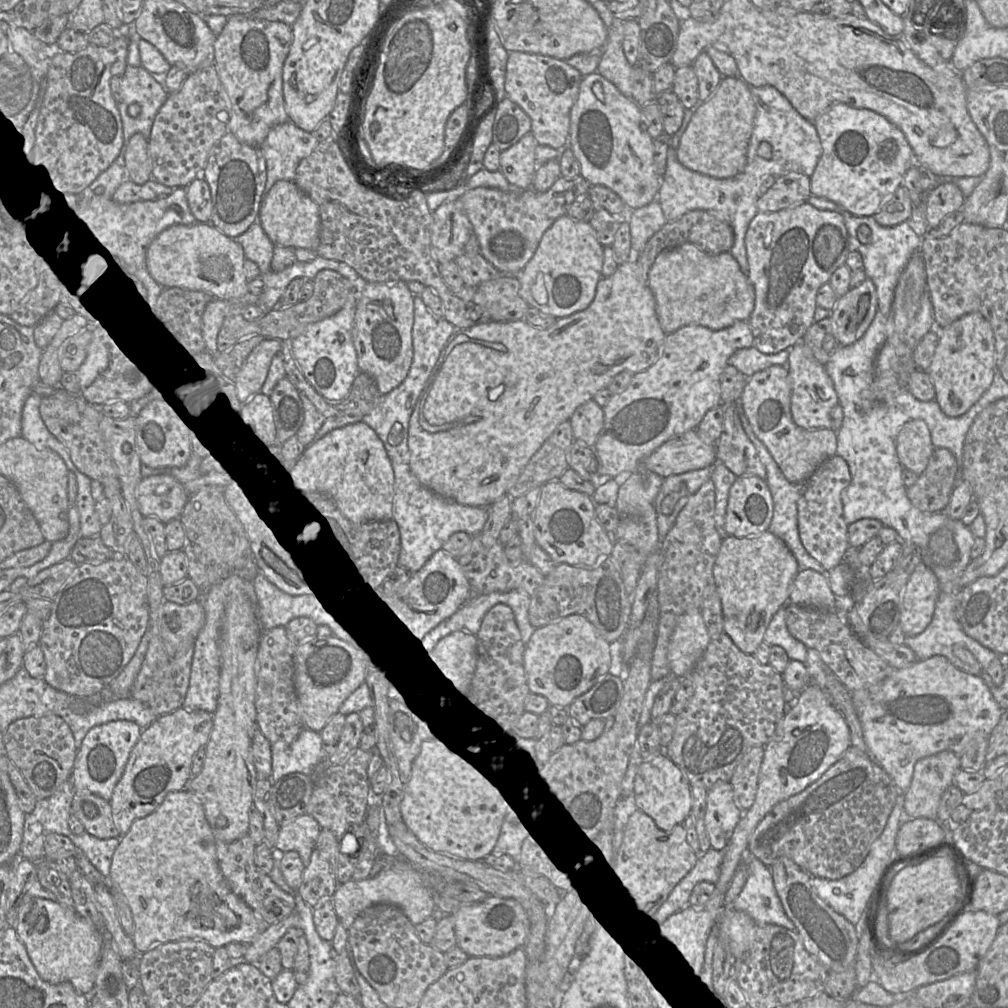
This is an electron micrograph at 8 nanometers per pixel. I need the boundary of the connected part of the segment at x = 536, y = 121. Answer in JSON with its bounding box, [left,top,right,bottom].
[505,51,582,150]

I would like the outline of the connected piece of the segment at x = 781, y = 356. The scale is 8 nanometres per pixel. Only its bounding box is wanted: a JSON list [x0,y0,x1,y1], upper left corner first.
[728,346,789,378]

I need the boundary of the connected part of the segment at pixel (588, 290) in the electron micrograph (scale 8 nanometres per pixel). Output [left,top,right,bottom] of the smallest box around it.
[511,215,604,319]

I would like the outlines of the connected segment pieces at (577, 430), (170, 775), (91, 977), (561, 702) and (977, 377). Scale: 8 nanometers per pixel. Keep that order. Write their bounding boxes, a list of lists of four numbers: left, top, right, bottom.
[[569,399,603,448],[109,708,213,836],[14,897,103,995],[523,614,612,709],[927,312,996,417]]

